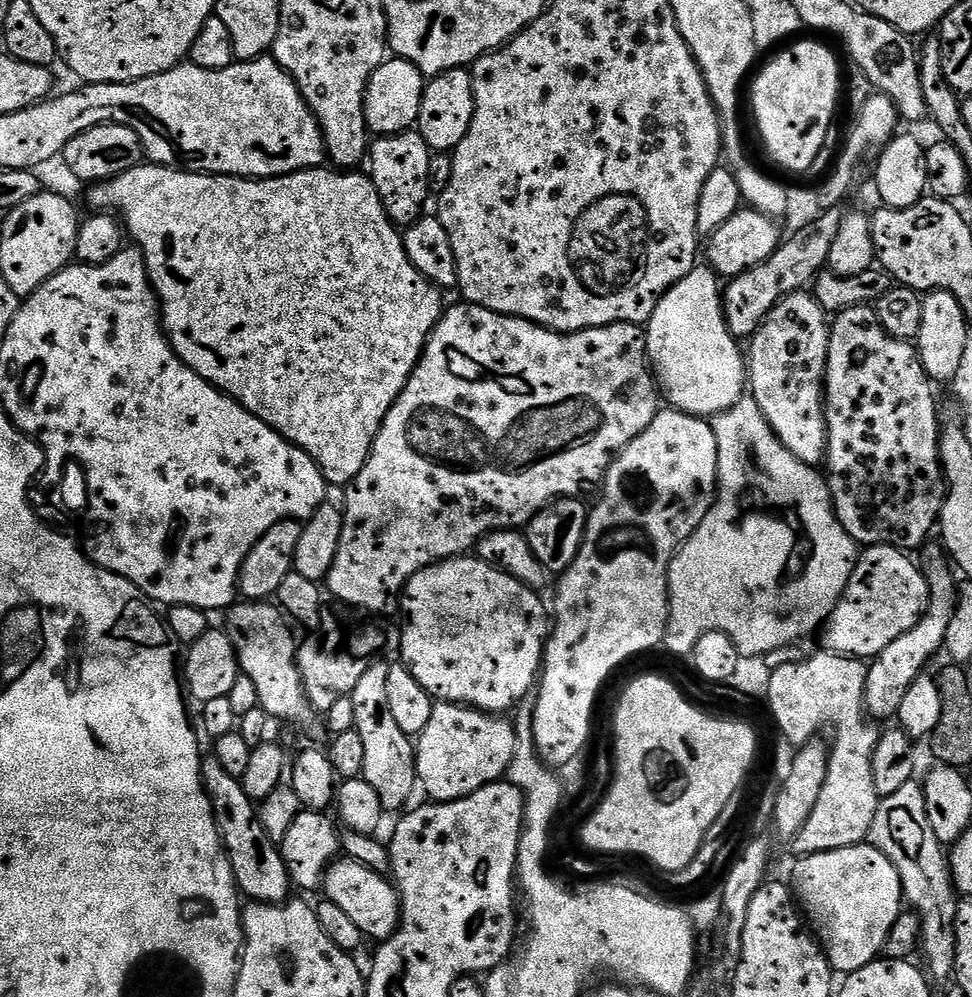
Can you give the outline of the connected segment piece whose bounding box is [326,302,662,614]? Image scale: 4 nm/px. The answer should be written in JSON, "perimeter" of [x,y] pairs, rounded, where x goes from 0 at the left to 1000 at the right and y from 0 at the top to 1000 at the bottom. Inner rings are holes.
{"perimeter":[[[472,303],[460,310],[449,330],[440,337],[432,362],[422,375],[414,395],[401,407],[393,427],[383,444],[377,467],[357,486],[352,505],[354,527],[352,540],[348,544],[348,556],[344,556],[344,568],[340,568],[335,579],[335,594],[346,602],[371,610],[374,616],[395,616],[402,606],[408,605],[417,586],[426,576],[453,562],[463,562],[466,558],[485,555],[490,547],[506,534],[522,530],[538,531],[549,520],[551,514],[559,512],[578,497],[600,498],[600,493],[612,494],[621,484],[626,468],[634,456],[649,441],[656,439],[675,414],[681,408],[681,397],[671,376],[667,363],[667,338],[664,330],[656,325],[624,325],[618,329],[604,329],[598,333],[567,333],[557,325],[546,325],[534,317],[517,317],[500,311],[491,305]]]}

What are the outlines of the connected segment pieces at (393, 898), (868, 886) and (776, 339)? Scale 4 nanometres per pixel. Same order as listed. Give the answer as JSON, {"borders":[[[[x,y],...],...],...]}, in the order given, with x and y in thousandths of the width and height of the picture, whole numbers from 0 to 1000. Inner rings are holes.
{"borders":[[[[347,861],[333,877],[331,895],[340,905],[344,905],[344,909],[350,910],[358,920],[364,921],[368,933],[372,933],[380,944],[399,943],[412,929],[414,908],[406,886],[370,864]]],[[[892,845],[878,851],[843,855],[818,865],[818,902],[848,952],[857,976],[882,975],[899,965],[908,956],[909,946],[931,906],[920,865]]],[[[830,292],[818,293],[801,301],[792,315],[782,324],[780,332],[772,338],[774,350],[767,353],[767,381],[772,386],[772,400],[784,411],[796,435],[826,465],[844,467],[849,464],[852,451],[852,432],[848,422],[848,376],[854,347],[853,314]]]]}

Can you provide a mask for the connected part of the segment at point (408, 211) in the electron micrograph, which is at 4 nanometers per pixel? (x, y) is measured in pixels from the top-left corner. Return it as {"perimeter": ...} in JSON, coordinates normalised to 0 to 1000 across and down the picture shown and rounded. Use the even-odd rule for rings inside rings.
{"perimeter":[[[430,130],[410,132],[408,136],[393,136],[384,139],[381,144],[381,176],[393,199],[393,207],[399,220],[408,227],[419,227],[437,216],[442,198],[442,162],[445,151],[434,138]]]}

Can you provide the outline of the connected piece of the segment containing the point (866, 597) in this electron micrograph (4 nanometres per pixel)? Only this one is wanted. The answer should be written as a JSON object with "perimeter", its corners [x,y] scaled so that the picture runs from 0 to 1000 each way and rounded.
{"perimeter":[[[899,548],[882,561],[881,570],[877,573],[874,584],[868,593],[868,599],[860,605],[860,610],[853,616],[850,625],[847,627],[848,634],[847,653],[861,654],[863,658],[878,658],[880,662],[890,664],[896,663],[916,644],[928,640],[928,636],[936,636],[940,628],[951,618],[955,611],[955,585],[951,579],[948,567],[937,562],[935,555],[929,550],[920,548]]]}

